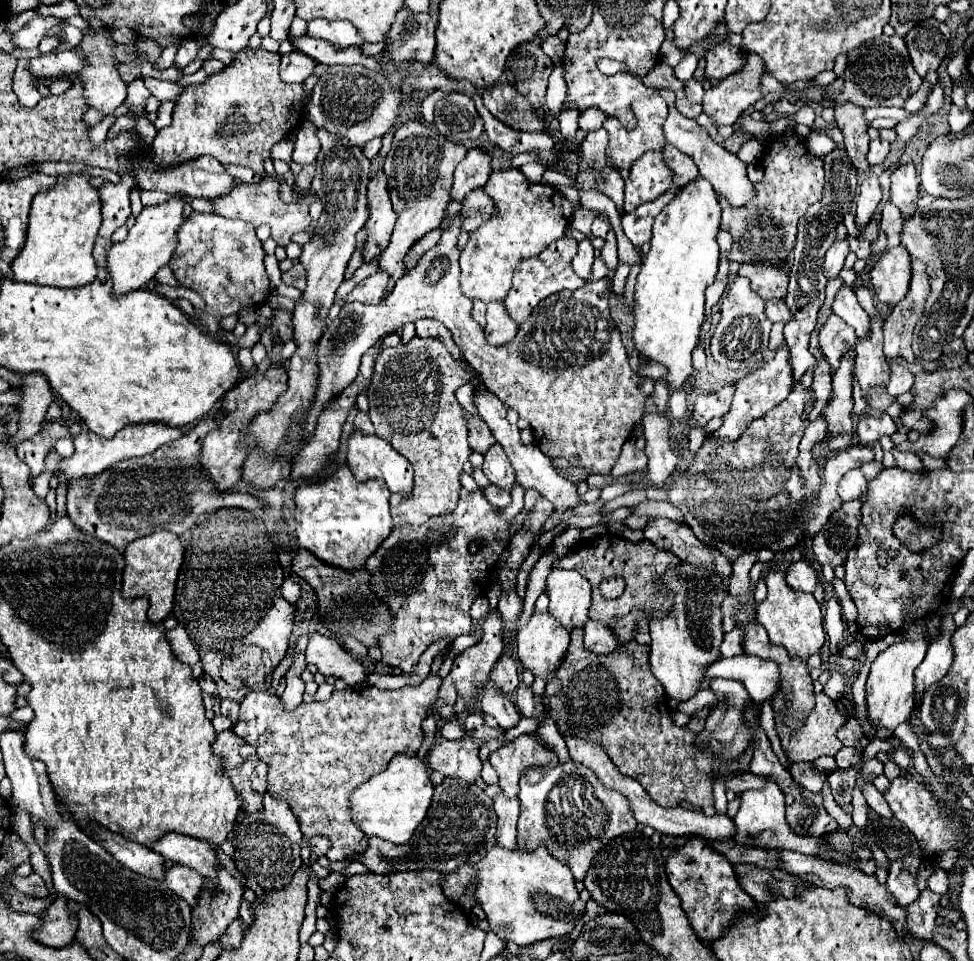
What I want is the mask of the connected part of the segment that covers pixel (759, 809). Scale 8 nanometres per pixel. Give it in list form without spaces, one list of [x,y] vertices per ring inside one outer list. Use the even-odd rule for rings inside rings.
[[[766,780],[766,788],[762,790],[746,790],[740,794],[740,810],[734,816],[734,824],[736,824],[736,842],[748,844],[750,840],[754,840],[756,844],[764,846],[764,848],[774,848],[774,850],[794,850],[800,854],[812,854],[818,856],[822,852],[826,852],[830,846],[826,840],[822,838],[804,838],[800,834],[796,834],[784,816],[784,794],[782,790],[776,786],[774,780]],[[776,832],[776,834],[770,834]]]

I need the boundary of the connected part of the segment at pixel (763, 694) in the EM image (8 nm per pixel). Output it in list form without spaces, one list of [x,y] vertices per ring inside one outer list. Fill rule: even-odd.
[[[740,654],[732,658],[720,656],[718,660],[714,660],[704,668],[704,676],[740,680],[748,688],[748,694],[752,696],[752,700],[756,700],[756,704],[774,698],[780,682],[776,662],[750,654]]]

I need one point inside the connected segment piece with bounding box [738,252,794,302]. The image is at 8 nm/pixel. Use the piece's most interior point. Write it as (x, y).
(769, 281)

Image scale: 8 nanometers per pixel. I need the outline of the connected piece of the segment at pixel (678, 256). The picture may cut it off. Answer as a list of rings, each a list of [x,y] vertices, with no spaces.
[[[704,176],[688,182],[674,200],[656,216],[650,240],[650,252],[642,260],[642,270],[636,282],[636,308],[634,308],[634,346],[636,350],[668,368],[664,376],[670,388],[680,388],[684,380],[692,372],[690,352],[698,344],[700,328],[704,324],[704,292],[716,280],[718,260],[720,260],[720,246],[716,236],[720,232],[720,202],[718,196]]]

